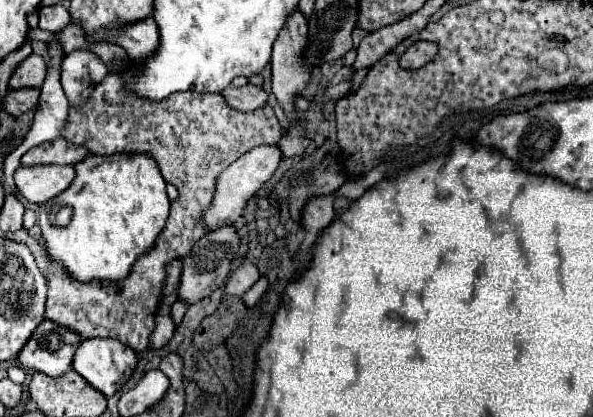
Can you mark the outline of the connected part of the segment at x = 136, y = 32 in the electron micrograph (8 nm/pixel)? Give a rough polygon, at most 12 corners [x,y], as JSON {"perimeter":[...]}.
{"perimeter":[[152,17],[102,27],[88,43],[116,43],[130,57],[154,53],[158,27]]}

